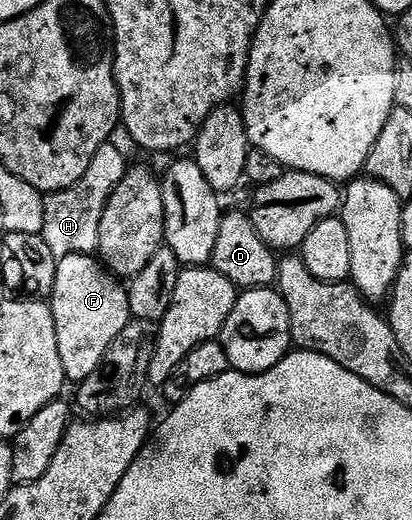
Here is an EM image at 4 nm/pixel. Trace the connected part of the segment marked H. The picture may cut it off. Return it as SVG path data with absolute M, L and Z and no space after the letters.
M115 144L98 148L86 176L70 188L49 194L44 200L44 239L50 244L50 252L59 260L71 254L91 254L98 251L98 230L102 225L102 212L118 184L126 176L130 159Z

